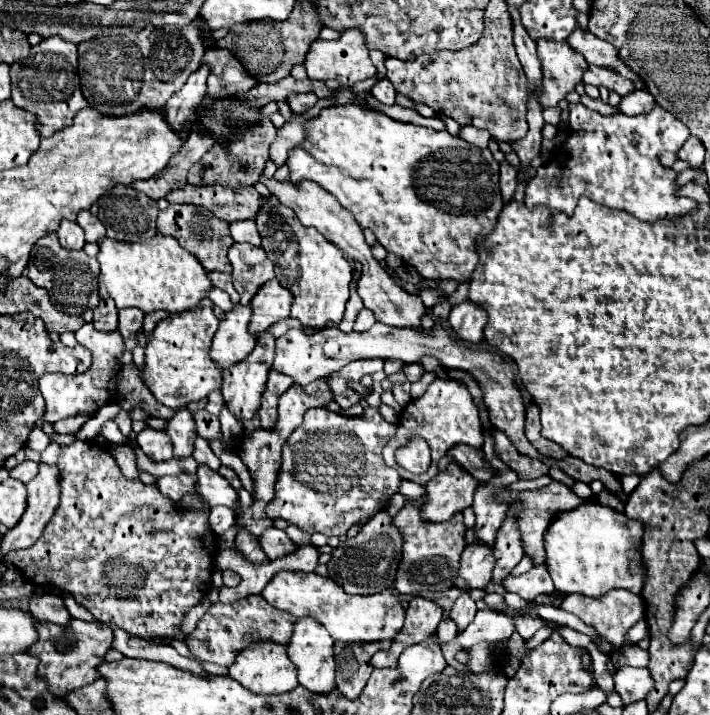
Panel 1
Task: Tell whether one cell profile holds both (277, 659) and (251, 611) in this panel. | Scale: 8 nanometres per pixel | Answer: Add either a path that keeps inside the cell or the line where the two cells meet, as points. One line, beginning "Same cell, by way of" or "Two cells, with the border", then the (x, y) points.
Two cells, with the border (228, 667), (233, 664), (237, 654), (250, 641), (271, 639), (273, 642), (287, 645)

